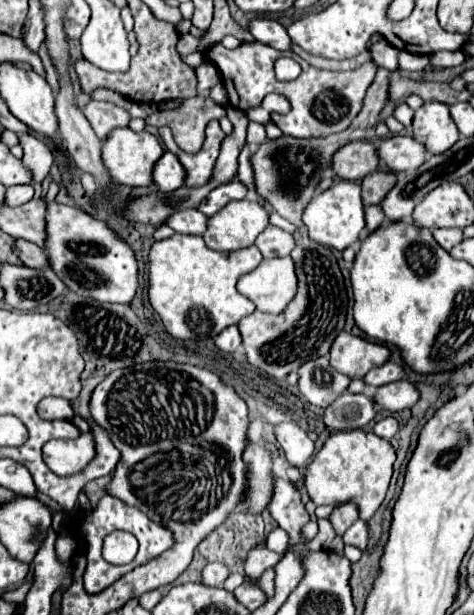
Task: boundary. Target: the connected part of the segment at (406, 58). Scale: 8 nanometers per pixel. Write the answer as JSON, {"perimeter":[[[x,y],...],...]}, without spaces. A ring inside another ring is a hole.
{"perimeter":[[[400,50],[398,54],[398,70],[408,70],[408,72],[422,70],[426,64],[428,64],[428,56],[416,56],[404,50]]]}

